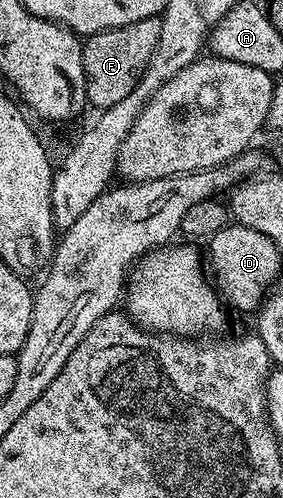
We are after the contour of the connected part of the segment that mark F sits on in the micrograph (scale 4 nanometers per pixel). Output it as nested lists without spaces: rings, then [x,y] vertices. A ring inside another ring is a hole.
[[[154,18],[134,21],[134,25],[122,25],[118,29],[87,36],[83,45],[88,103],[96,106],[96,109],[103,109],[110,105],[118,105],[122,97],[130,97],[130,93],[144,76],[146,65],[150,65],[154,45],[158,45],[161,33],[159,18]]]

